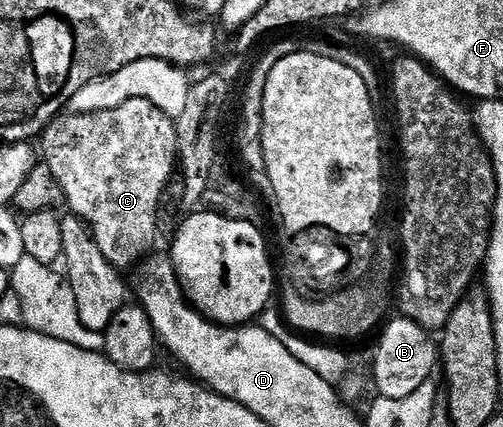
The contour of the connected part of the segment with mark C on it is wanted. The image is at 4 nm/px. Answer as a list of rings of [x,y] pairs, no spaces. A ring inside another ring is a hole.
[[[134,99],[128,100],[128,102],[120,104],[118,108],[108,111],[94,112],[91,115],[67,114],[65,117],[59,117],[46,128],[41,139],[42,147],[46,150],[46,162],[44,163],[48,168],[48,174],[62,187],[65,202],[67,204],[70,203],[71,209],[78,214],[75,216],[86,224],[94,244],[100,249],[100,253],[104,253],[106,260],[119,269],[125,269],[125,267],[130,266],[130,268],[133,268],[143,262],[151,254],[152,248],[150,246],[153,245],[154,238],[158,235],[158,210],[162,207],[162,198],[166,195],[166,186],[169,185],[170,178],[173,175],[175,178],[176,168],[180,163],[178,157],[178,128],[175,120],[166,116],[156,105],[152,105],[151,101]]]

